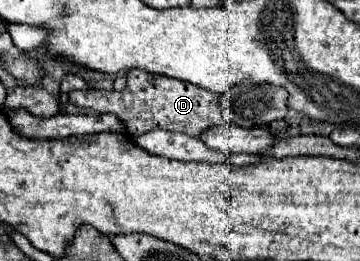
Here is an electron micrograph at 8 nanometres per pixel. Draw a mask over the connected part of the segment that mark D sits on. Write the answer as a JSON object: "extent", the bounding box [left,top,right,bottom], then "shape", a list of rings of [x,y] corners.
{"extent":[67,70,225,136],"shape":[[[131,70],[127,72],[127,88],[121,94],[103,94],[95,90],[73,90],[67,94],[69,102],[81,108],[91,108],[97,114],[117,114],[125,124],[127,130],[135,136],[139,132],[149,132],[155,128],[183,132],[189,136],[197,136],[211,126],[225,124],[221,114],[219,96],[205,88],[197,88],[191,82],[181,82],[175,78],[165,76],[151,76],[149,72]]]}

